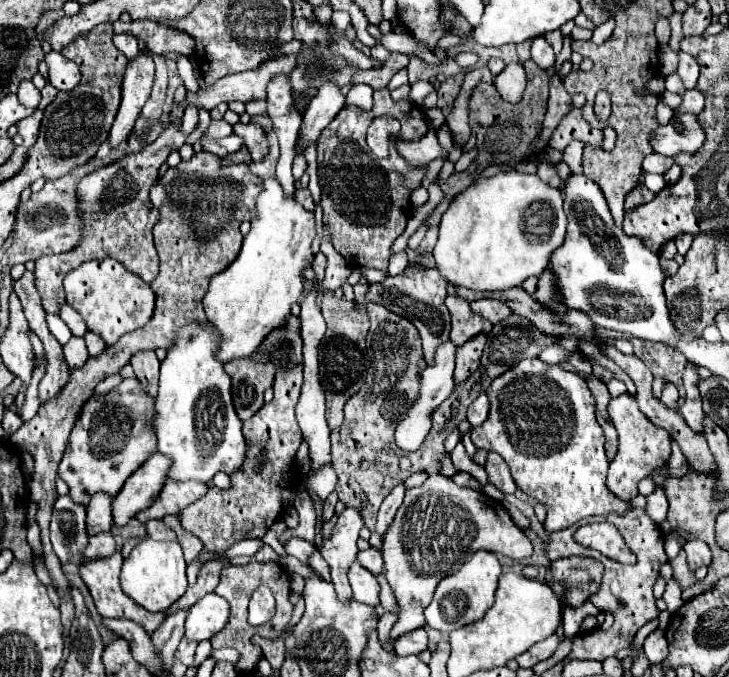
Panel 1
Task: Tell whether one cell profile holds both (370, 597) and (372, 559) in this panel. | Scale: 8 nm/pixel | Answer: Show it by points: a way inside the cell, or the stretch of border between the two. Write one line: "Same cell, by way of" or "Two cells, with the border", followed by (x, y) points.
Two cells, with the border (356, 561), (359, 561), (363, 568), (366, 568), (369, 572), (372, 572), (372, 575), (376, 575)

